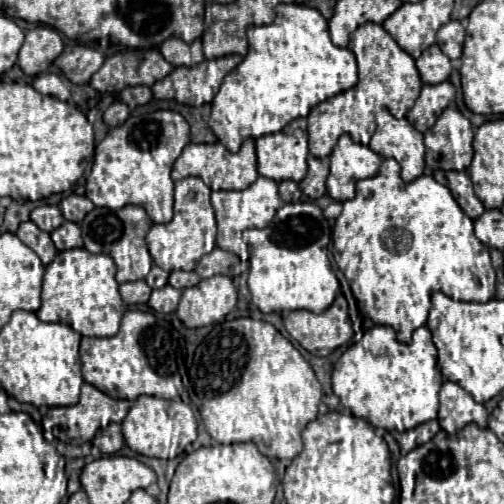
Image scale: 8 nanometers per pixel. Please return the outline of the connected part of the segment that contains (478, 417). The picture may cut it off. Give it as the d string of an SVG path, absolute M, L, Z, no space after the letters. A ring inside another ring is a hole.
M443 382L439 392L439 424L447 434L455 434L469 422L487 428L489 412L483 404L475 402L467 390L455 382Z

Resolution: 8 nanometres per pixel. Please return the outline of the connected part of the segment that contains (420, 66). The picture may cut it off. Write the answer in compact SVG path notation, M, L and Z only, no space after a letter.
M433 44L421 54L421 58L417 58L417 70L425 84L439 84L449 78L453 66L451 60L441 52L441 48Z

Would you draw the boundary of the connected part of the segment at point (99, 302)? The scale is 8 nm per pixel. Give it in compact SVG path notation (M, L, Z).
M85 248L57 252L43 276L41 308L37 312L43 322L65 322L83 336L113 336L119 330L125 306L115 280L113 258L107 254L91 254Z

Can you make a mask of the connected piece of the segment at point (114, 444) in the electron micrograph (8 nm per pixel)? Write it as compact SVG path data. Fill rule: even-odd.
M112 423L99 430L92 440L92 444L99 448L103 454L115 454L123 446L121 425Z

